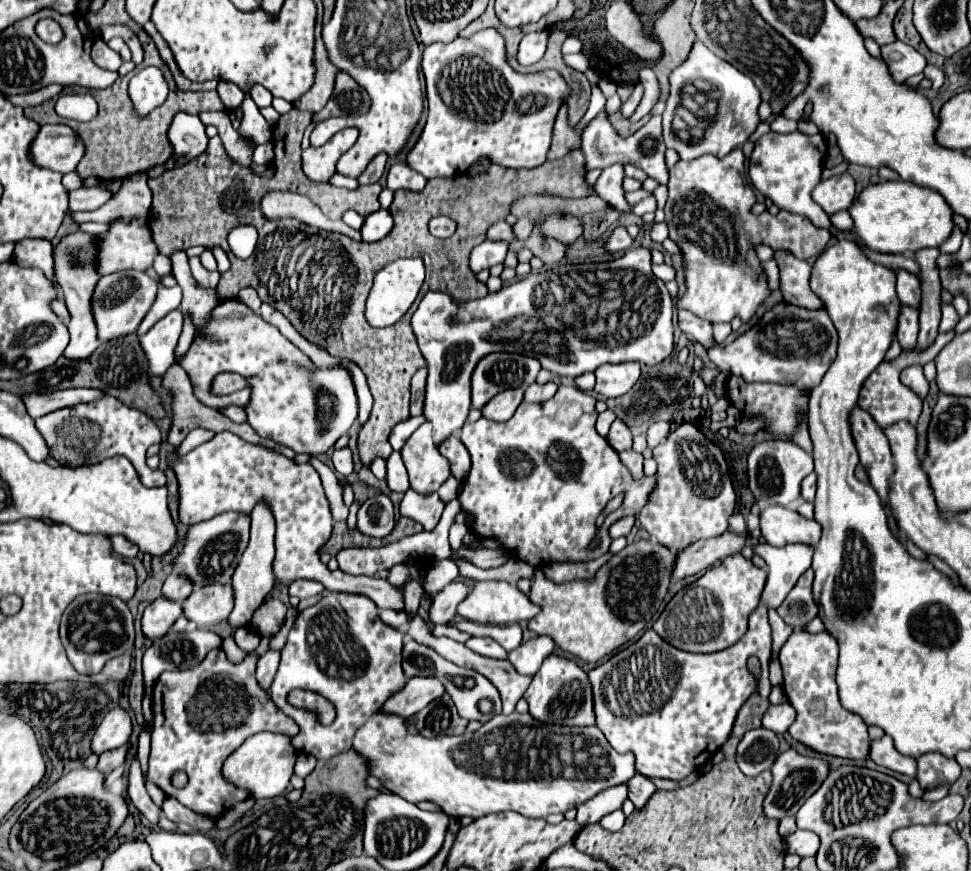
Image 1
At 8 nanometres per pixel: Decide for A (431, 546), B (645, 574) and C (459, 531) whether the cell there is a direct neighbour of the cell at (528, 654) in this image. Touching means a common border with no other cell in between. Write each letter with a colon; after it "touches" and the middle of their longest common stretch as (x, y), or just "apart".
A: apart
B: touches (551, 640)
C: apart

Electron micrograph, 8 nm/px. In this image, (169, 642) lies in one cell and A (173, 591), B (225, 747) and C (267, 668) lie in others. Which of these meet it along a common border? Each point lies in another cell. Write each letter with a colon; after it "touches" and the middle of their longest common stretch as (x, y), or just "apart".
A: apart
B: touches (184, 669)
C: apart

